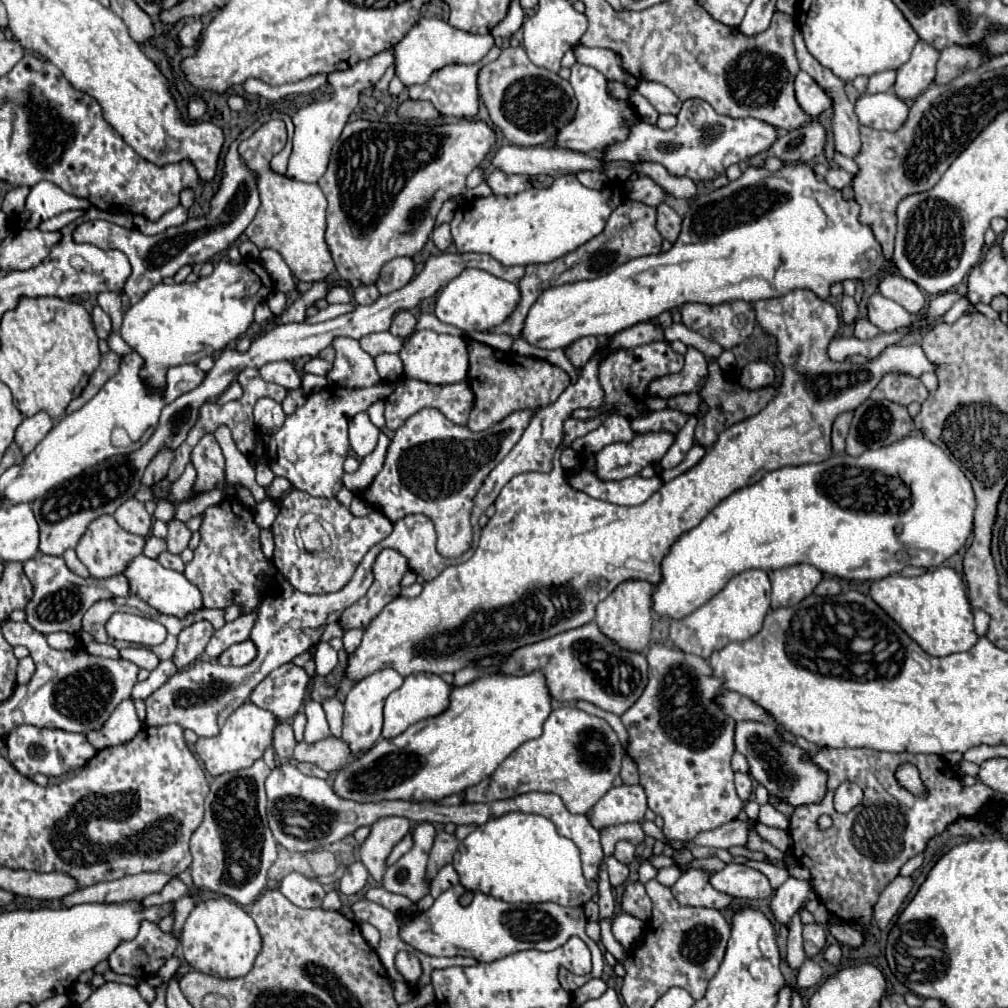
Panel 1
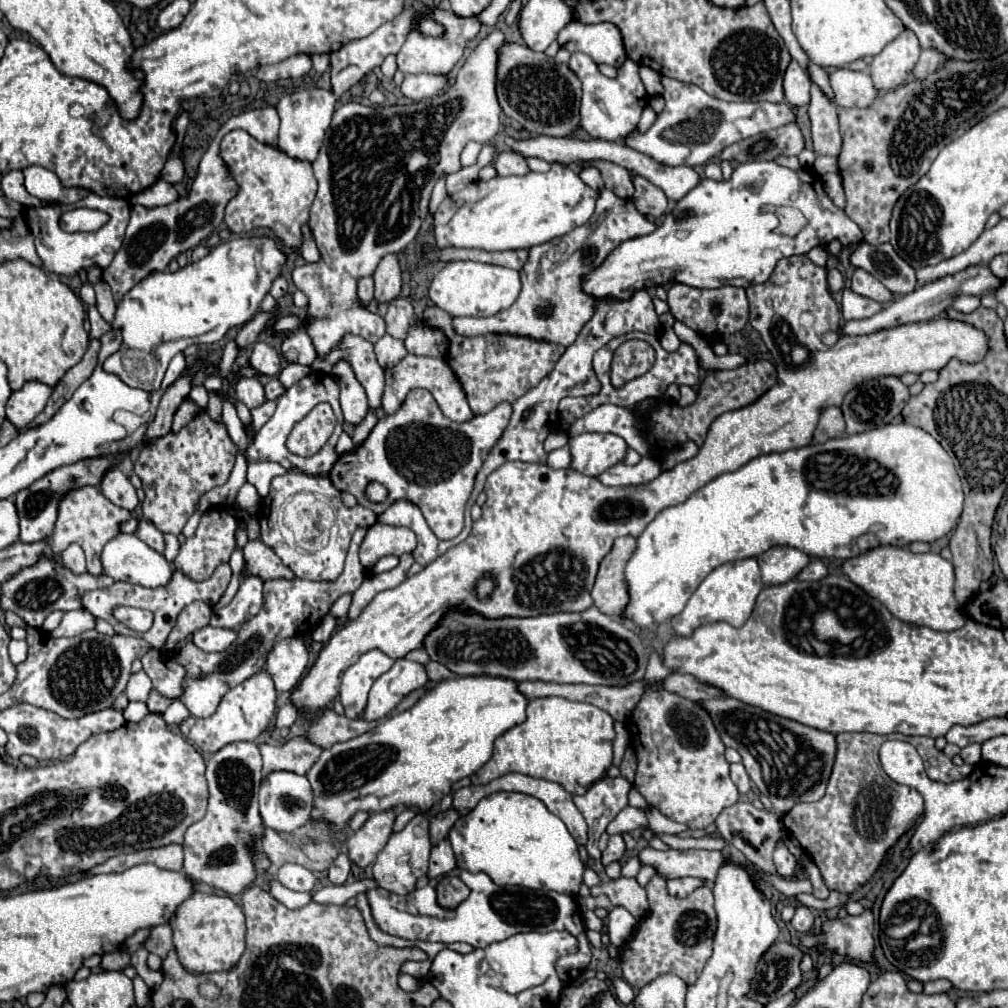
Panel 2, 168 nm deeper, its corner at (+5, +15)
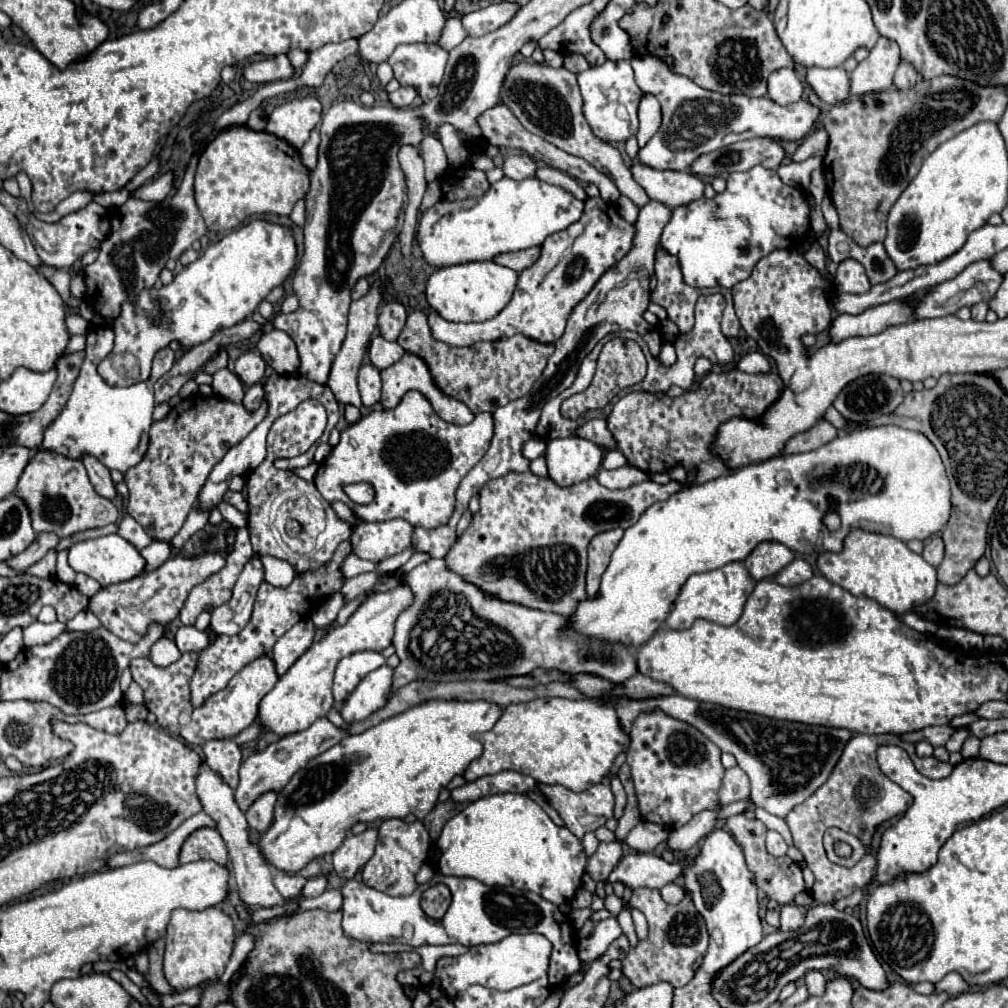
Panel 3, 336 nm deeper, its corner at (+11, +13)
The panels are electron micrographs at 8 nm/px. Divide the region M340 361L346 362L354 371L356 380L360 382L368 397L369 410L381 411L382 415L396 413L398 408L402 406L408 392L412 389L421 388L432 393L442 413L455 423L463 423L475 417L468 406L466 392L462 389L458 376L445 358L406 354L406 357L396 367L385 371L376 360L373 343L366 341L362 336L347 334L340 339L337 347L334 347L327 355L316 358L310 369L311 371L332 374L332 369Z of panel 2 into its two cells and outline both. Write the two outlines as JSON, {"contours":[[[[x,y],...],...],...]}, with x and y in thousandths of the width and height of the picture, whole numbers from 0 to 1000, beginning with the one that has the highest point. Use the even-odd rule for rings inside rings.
{"contours":[[[[341,332],[334,344],[321,354],[313,355],[308,366],[329,371],[329,366],[337,358],[343,359],[351,368],[365,394],[366,407],[377,408],[383,368],[373,357],[371,341],[356,332]]],[[[403,351],[403,354],[388,366],[382,369],[382,388],[378,397],[379,412],[393,410],[409,386],[418,385],[427,388],[431,397],[437,403],[438,410],[451,420],[459,420],[471,414],[464,403],[462,389],[458,386],[456,377],[447,366],[441,355],[422,354]]]]}

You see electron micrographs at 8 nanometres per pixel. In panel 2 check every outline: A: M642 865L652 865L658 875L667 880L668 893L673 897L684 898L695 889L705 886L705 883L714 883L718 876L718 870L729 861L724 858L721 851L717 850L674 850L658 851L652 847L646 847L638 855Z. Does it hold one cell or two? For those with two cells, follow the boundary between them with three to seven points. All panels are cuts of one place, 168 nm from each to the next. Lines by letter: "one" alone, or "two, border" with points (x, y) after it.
A: two, border (666, 879), (677, 876), (696, 876), (705, 882)

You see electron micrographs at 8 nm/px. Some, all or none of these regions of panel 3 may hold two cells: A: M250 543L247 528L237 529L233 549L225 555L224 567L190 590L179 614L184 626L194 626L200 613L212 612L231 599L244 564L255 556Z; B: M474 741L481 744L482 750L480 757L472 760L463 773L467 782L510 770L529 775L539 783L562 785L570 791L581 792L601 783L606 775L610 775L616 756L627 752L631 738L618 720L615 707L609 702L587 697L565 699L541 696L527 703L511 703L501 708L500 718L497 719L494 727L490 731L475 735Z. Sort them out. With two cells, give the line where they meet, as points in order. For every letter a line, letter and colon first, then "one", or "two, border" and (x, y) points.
A: one
B: one

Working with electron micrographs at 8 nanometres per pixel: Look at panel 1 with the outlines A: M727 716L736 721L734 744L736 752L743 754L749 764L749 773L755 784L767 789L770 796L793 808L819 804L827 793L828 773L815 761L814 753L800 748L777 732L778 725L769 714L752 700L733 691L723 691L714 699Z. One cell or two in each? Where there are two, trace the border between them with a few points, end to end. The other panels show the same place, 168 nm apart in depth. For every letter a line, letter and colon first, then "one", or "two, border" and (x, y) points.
A: two, border (736, 721), (743, 719), (771, 721)

